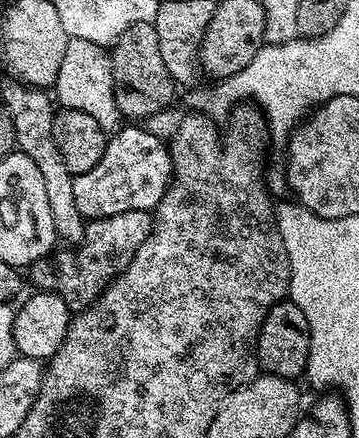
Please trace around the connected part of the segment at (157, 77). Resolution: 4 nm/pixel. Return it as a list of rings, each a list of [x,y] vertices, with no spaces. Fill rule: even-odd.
[[[137,23],[133,27],[129,27],[119,37],[115,38],[115,44],[110,50],[109,56],[111,58],[111,78],[115,81],[115,109],[118,112],[123,112],[127,119],[139,119],[135,117],[151,117],[154,113],[159,113],[171,100],[175,97],[177,86],[175,80],[169,75],[169,71],[165,67],[165,59],[161,59],[161,43],[157,43],[157,31],[152,23]]]

